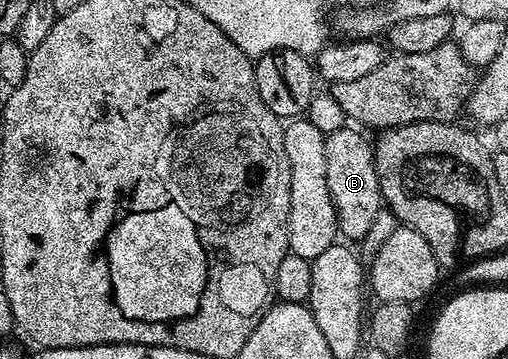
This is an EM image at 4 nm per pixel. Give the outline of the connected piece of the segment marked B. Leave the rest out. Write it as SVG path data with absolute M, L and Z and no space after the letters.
M348 124L327 135L325 140L325 180L329 184L329 196L333 196L339 234L354 240L366 236L377 212L385 206L377 180L375 147L370 141L367 143L366 136L362 129Z

